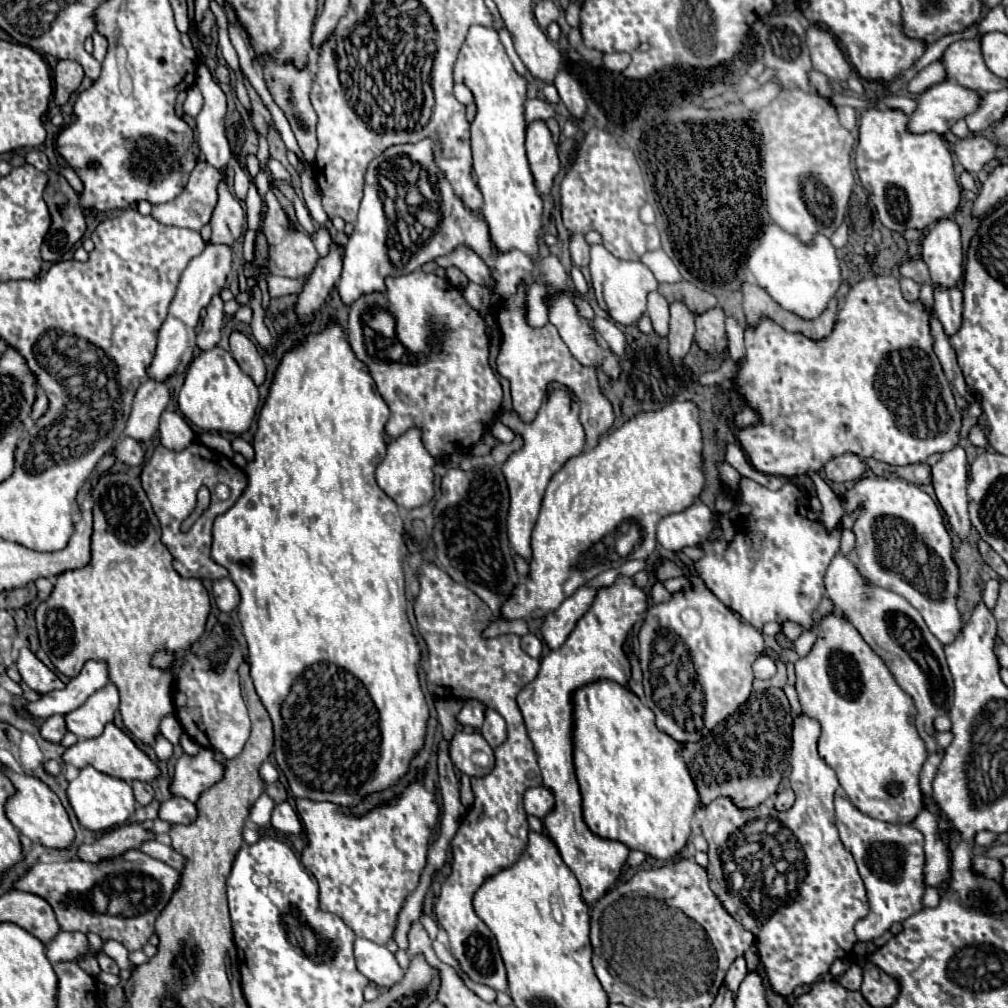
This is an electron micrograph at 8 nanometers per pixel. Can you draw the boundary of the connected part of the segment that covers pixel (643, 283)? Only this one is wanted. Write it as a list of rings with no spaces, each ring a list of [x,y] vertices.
[[[595,244],[591,246],[591,284],[595,288],[595,296],[599,306],[609,312],[609,316],[623,324],[629,326],[633,322],[637,322],[643,314],[645,314],[645,306],[647,306],[647,294],[651,290],[657,290],[657,280],[653,276],[653,272],[641,264],[641,262],[627,262],[627,260],[619,260],[615,258],[605,246]]]

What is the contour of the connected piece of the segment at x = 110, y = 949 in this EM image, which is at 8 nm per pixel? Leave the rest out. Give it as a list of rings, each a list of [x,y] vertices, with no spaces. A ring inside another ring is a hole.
[[[107,940],[107,942],[103,942],[103,950],[105,950],[105,952],[119,964],[121,970],[125,970],[125,968],[135,970],[135,966],[131,966],[131,962],[129,962],[129,952],[127,952],[127,948],[121,946],[119,942],[111,942],[111,940]]]

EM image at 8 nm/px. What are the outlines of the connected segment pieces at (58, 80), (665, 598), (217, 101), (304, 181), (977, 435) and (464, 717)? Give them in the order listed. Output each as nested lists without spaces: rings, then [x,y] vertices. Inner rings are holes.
[[[59,60],[53,72],[53,98],[63,106],[83,80],[83,68],[75,60]]]
[[[655,582],[653,590],[651,590],[651,598],[653,598],[655,604],[661,604],[661,602],[669,602],[671,600],[671,594],[663,588],[661,582]]]
[[[201,62],[197,68],[197,86],[205,96],[205,106],[195,116],[197,152],[213,166],[235,168],[235,158],[231,156],[225,130],[225,94],[205,62]]]
[[[305,168],[303,172],[301,172],[301,190],[303,190],[303,200],[305,200],[305,204],[307,204],[307,208],[309,208],[309,214],[313,216],[313,220],[319,224],[319,226],[323,226],[323,224],[327,224],[327,214],[325,214],[325,210],[321,208],[321,194],[317,192],[319,188],[313,184],[315,180],[313,180],[313,172],[311,172],[311,168]]]
[[[973,424],[971,430],[969,430],[969,440],[973,442],[973,446],[979,446],[979,448],[985,448],[987,446],[987,426],[983,424]]]
[[[469,700],[461,712],[457,714],[457,722],[463,726],[471,726],[471,728],[481,728],[483,724],[483,714],[485,714],[485,706],[479,700]]]

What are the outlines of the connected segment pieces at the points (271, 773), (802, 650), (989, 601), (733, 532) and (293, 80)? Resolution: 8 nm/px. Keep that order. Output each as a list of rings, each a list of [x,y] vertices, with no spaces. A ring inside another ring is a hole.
[[[265,761],[259,770],[260,776],[267,782],[277,781],[279,778],[279,772],[277,767],[270,761]]]
[[[809,630],[807,634],[801,634],[801,636],[795,640],[795,652],[797,652],[800,657],[807,656],[807,654],[811,652],[815,640],[817,640],[817,632],[813,632],[813,630]]]
[[[989,580],[985,582],[985,588],[983,588],[983,604],[993,610],[995,602],[997,602],[997,594],[999,594],[999,582],[997,580]]]
[[[743,478],[741,498],[735,510],[725,516],[715,514],[715,518],[723,526],[723,536],[717,542],[705,542],[701,546],[705,550],[705,556],[695,562],[695,568],[705,580],[707,588],[725,606],[729,606],[757,630],[761,630],[763,624],[773,620],[779,624],[783,624],[785,620],[793,620],[799,622],[801,626],[807,626],[807,630],[811,628],[811,610],[815,610],[819,598],[823,598],[825,594],[823,586],[825,570],[831,558],[839,552],[839,530],[829,534],[821,526],[821,522],[807,520],[807,510],[809,510],[809,500],[795,484],[783,484],[783,488],[773,492],[765,486],[759,486],[757,482]]]
[[[257,64],[257,68],[263,72],[265,76],[265,82],[267,82],[267,88],[269,92],[273,94],[277,106],[285,112],[295,136],[297,136],[297,142],[305,154],[305,160],[309,164],[315,162],[315,150],[317,150],[317,136],[315,136],[315,124],[317,124],[317,116],[315,116],[315,110],[309,102],[309,90],[313,86],[313,72],[309,70],[291,70],[291,66],[267,66],[267,70],[263,70],[263,66]],[[271,78],[275,78],[275,82],[271,82]]]

